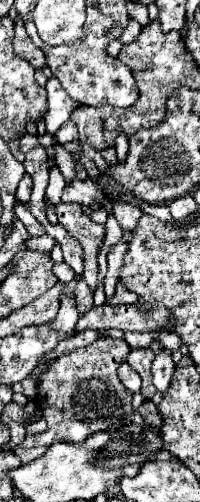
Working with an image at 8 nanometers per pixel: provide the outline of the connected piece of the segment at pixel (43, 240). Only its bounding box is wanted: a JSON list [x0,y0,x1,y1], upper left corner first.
[28,234,56,252]

